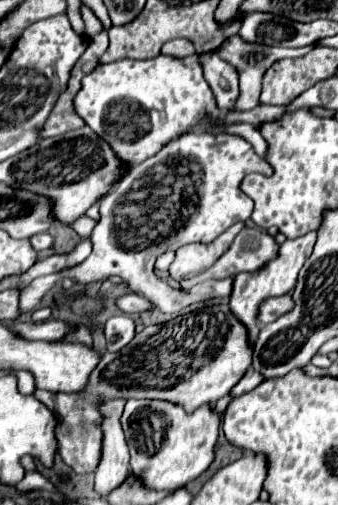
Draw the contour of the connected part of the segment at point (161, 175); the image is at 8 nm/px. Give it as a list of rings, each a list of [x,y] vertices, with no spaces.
[[[188,132],[170,140],[156,156],[136,164],[122,180],[100,200],[100,220],[92,230],[92,254],[78,266],[64,272],[36,278],[20,290],[18,308],[32,312],[42,298],[64,278],[80,286],[102,282],[110,276],[124,278],[132,292],[144,294],[156,310],[170,314],[194,302],[222,298],[232,294],[232,278],[206,280],[190,290],[174,290],[154,274],[154,260],[166,250],[178,250],[192,242],[212,242],[236,222],[246,222],[252,214],[252,200],[240,190],[246,174],[260,172],[272,176],[272,166],[260,158],[252,144],[240,136]]]

